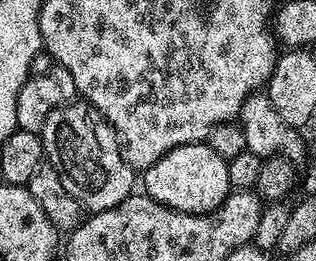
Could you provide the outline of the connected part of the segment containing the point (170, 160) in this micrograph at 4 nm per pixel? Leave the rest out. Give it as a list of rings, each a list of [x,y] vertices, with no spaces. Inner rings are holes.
[[[184,144],[159,158],[150,168],[144,169],[144,195],[176,212],[207,214],[214,212],[230,194],[227,166],[229,162],[211,150],[211,146]]]

